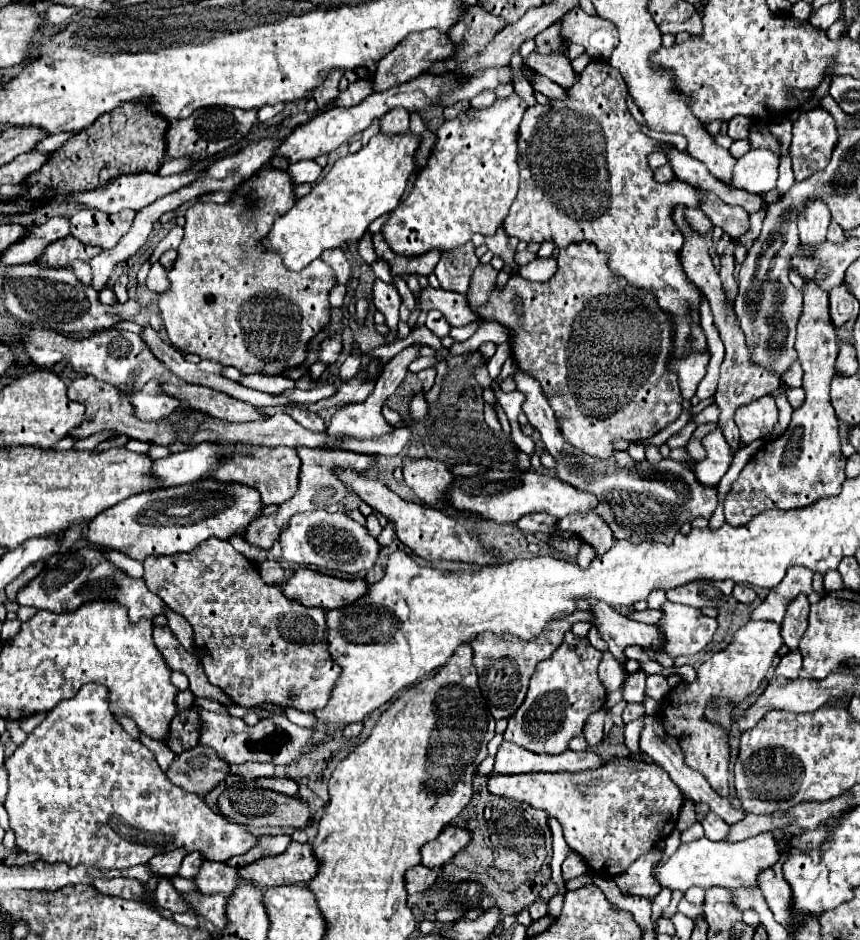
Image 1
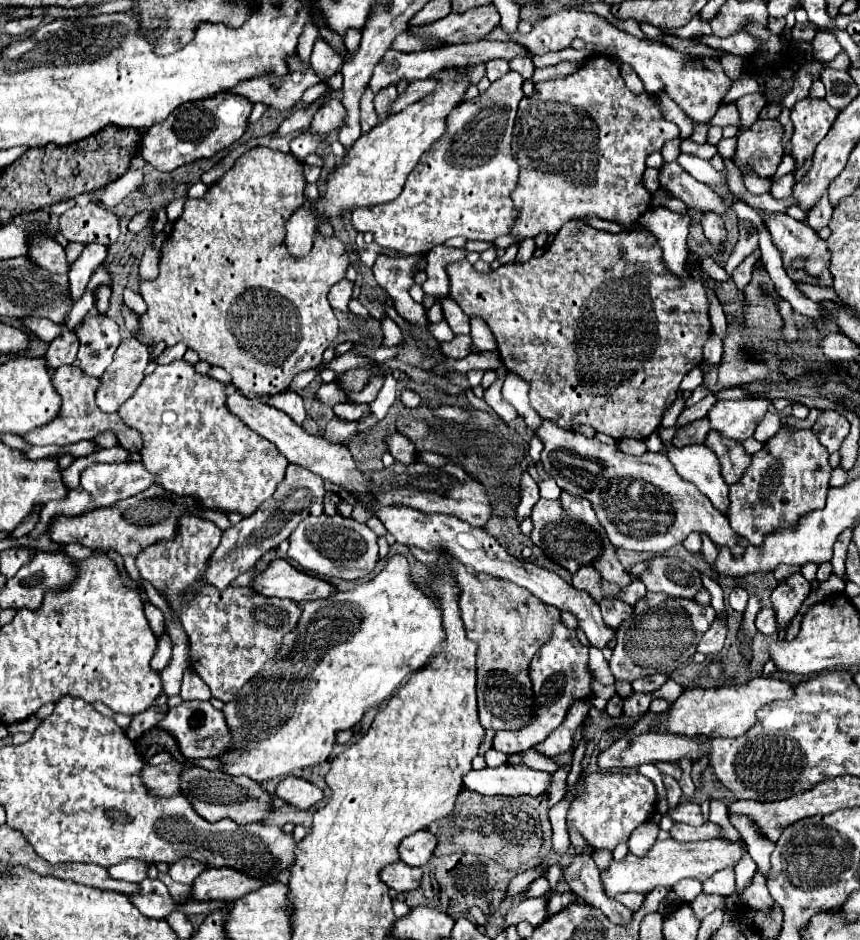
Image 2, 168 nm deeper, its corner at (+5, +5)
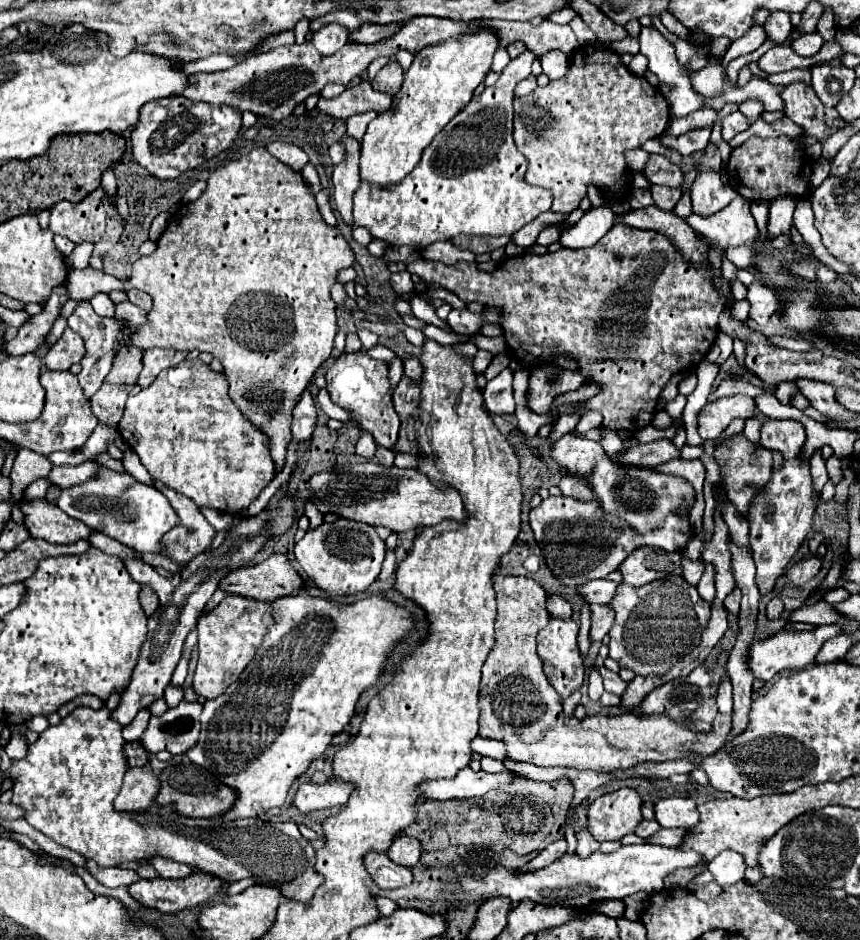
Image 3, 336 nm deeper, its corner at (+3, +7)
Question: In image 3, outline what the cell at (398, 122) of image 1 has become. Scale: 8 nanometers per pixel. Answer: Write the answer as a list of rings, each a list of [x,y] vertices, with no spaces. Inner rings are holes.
[[[389,61],[381,71],[377,71],[371,85],[377,91],[383,91],[387,95],[395,95],[399,91],[399,87],[403,85],[403,69],[401,69],[401,65],[397,61]]]

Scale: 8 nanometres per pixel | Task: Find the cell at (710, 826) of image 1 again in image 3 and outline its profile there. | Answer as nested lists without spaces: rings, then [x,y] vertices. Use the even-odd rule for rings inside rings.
[[[669,797],[655,801],[655,819],[661,827],[691,829],[699,823],[697,803],[689,797]]]

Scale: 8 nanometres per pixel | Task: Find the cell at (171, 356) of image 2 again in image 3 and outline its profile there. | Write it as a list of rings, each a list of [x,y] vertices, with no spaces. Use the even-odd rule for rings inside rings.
[[[147,349],[143,351],[143,371],[139,375],[137,385],[141,389],[149,387],[155,377],[169,367],[175,367],[177,363],[181,363],[185,359],[185,351],[175,351],[175,349]]]

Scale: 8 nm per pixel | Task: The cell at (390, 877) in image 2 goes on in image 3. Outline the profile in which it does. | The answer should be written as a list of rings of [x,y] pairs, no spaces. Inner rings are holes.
[[[369,851],[365,855],[365,869],[369,871],[371,879],[383,887],[383,889],[397,889],[403,885],[409,885],[413,881],[413,875],[407,867],[401,867],[387,859],[385,853]]]

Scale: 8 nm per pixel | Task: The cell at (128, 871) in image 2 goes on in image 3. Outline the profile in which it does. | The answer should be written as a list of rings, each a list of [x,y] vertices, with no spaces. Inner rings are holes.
[[[91,859],[85,861],[85,867],[105,887],[121,887],[121,885],[129,887],[131,883],[135,883],[139,879],[139,875],[135,875],[135,871],[119,869],[119,867],[101,867]]]

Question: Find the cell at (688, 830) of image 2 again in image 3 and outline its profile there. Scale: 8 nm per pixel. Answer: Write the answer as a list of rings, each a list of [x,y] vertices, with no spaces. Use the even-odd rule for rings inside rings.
[[[659,829],[655,835],[647,837],[647,843],[661,847],[679,847],[685,833],[687,833],[685,829]]]

